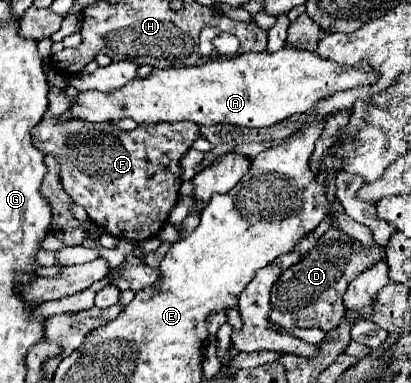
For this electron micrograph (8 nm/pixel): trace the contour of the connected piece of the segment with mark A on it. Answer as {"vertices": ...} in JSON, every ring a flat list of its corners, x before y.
{"vertices":[[283,48,279,52,245,52,237,54,233,58,213,58,203,66,191,66,191,68,167,68,157,70,147,78,135,78,123,88,115,92,79,92,73,98,73,106,59,118,59,120,73,120,81,118,87,122,117,122,121,118,133,118,137,124,159,124,159,122,177,122,177,120,191,120,199,126,213,126,213,124,235,124,245,128,265,128,281,122,283,118,289,118,293,114,303,114,309,108,313,108,319,100,339,92,339,90,351,90,357,86,369,86,377,82,377,74,365,72,363,66,339,66,333,60,323,60,315,52,297,50,297,48]]}

